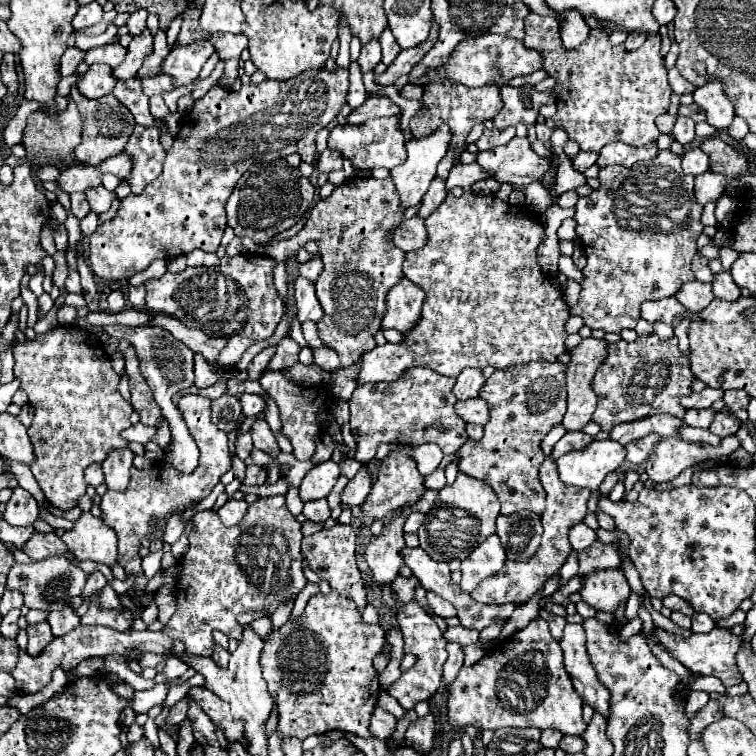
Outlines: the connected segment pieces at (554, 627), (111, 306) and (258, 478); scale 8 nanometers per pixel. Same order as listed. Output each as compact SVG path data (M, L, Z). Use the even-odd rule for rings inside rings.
M540 609L540 617L542 617L544 621L548 621L552 637L560 641L560 637L562 637L562 627L566 625L566 619L564 619L564 617L558 617L558 615L554 615L554 613L546 611L546 609Z
M116 289L116 291L112 291L112 293L108 295L108 311L110 311L110 313L122 311L122 309L124 309L124 303L126 303L126 299L124 299L124 293L122 293L120 289Z
M246 459L246 477L244 477L244 485L262 485L266 481L266 469L264 467L256 467L252 463L252 459Z

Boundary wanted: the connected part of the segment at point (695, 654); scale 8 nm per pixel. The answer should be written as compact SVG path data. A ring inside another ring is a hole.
M716 627L710 633L704 635L692 635L690 639L682 639L676 637L672 633L666 633L664 629L656 629L654 631L656 641L660 641L680 663L684 663L692 673L696 675L714 675L718 677L726 687L736 685L742 681L742 675L738 675L738 667L736 667L736 653L740 649L740 637L734 635L730 629L722 629Z

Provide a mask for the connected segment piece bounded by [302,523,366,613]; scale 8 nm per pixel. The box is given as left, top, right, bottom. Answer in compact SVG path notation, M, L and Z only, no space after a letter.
M336 523L332 529L320 529L314 535L308 535L302 539L302 555L308 561L310 569L324 581L330 583L332 591L346 595L358 605L358 611L362 613L366 607L366 589L362 583L362 575L356 567L356 533L350 525Z

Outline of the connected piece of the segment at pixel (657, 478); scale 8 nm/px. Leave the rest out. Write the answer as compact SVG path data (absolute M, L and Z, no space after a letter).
M680 437L660 439L658 447L654 447L650 459L646 461L648 479L654 483L664 483L678 477L686 467L706 461L706 459L726 459L740 447L738 439L726 437L720 445L694 445Z

